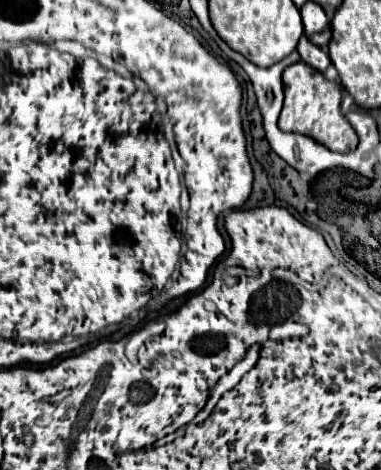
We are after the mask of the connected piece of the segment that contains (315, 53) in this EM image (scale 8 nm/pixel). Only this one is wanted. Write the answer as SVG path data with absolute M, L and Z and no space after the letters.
M305 35L299 39L297 51L299 51L299 55L301 55L301 59L303 59L305 63L309 63L313 69L317 69L317 71L321 71L321 73L331 65L329 55L327 55L321 47L313 45Z

